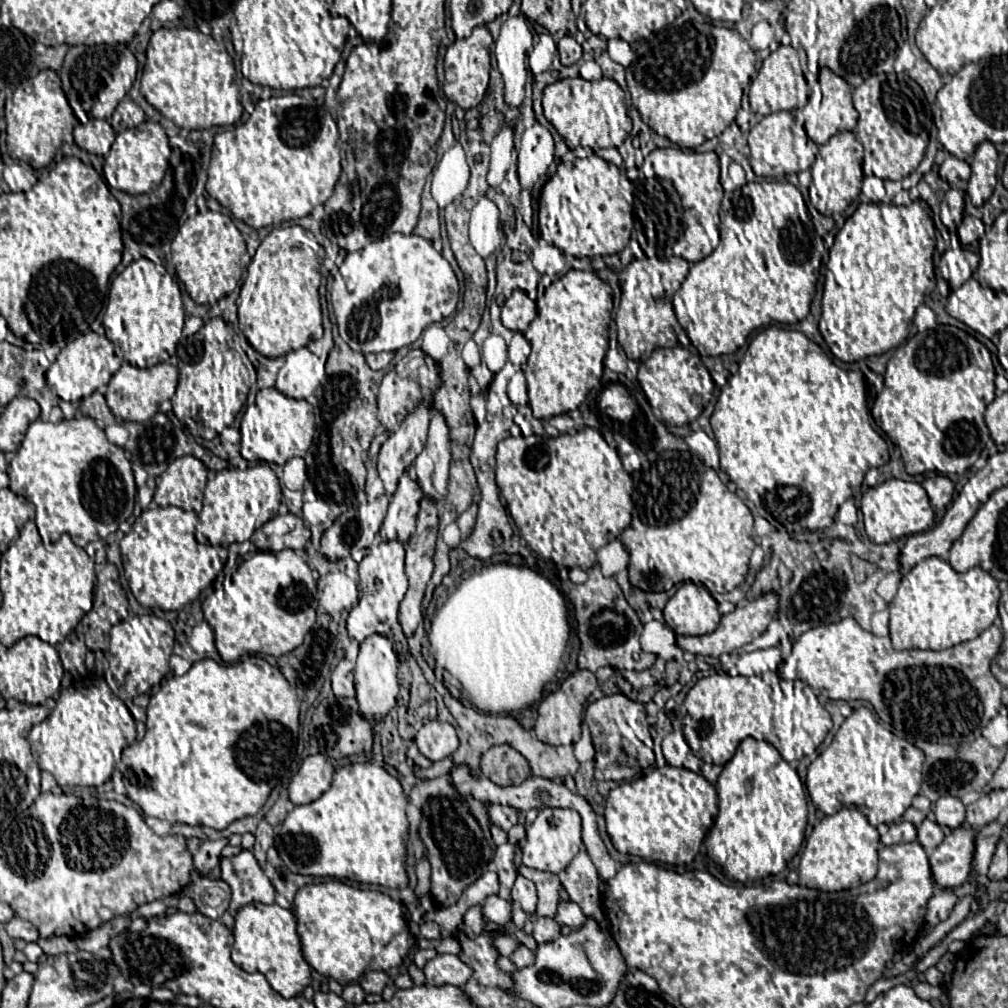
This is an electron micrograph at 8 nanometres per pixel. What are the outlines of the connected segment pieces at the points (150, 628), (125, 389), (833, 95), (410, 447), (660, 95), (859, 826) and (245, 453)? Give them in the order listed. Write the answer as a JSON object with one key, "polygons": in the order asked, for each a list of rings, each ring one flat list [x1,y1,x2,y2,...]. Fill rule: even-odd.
{"polygons":[[[140,615,127,621,119,621,117,625,111,627,109,648,104,652,109,663,105,681,123,701,147,693,153,685,159,685,159,681,169,671,173,643,175,643,173,627,155,615]],[[125,361,107,385,107,393,105,393,107,405,115,417,121,417,123,421,143,423,159,411,159,405,163,401,167,401,175,395,177,375,179,375,179,371,171,363,159,363,159,365,153,365,147,369,139,369,139,367,133,367]],[[820,68,819,85,822,92,819,107,819,137,817,143,825,143,839,131,851,131,857,125,857,111,851,101,853,87,829,69]],[[421,401,421,405,405,417,405,421,391,433,391,437,381,445,377,471,385,485,385,495,391,497,397,479,413,465,413,459,421,453,429,427,429,405]],[[687,21,681,25,671,23,651,39,643,41,635,49,637,59,627,67,627,87,643,123,649,125,657,135,671,139,683,149,693,149,703,141,721,135,723,129,735,121,743,88,755,71,755,61,751,53,743,51,741,43,743,39,735,29,715,27,699,21]],[[843,807,835,815,823,817,811,837,805,841,799,865,799,885,819,889,819,891,843,891,859,887,877,875,877,847,879,833,867,821,867,817,857,811]],[[275,387,261,389,254,404,248,405,240,424,240,453,249,462,264,461,283,465,293,457,303,457,311,448,315,435,313,411,307,401,291,399]]]}

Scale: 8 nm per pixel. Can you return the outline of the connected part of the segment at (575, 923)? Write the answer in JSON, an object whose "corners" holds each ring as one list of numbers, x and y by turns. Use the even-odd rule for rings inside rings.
{"corners":[[559,901,557,913,555,913,553,919,559,925,563,923,563,925,569,925,573,929,577,929,577,927,581,927,585,923,585,915,583,915,583,911,579,909,579,905,575,901]]}

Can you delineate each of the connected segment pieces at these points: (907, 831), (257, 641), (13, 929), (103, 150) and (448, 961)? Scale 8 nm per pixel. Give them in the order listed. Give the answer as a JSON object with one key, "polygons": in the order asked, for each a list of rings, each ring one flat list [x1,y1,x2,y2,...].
{"polygons":[[[899,821,899,823,891,823,883,829,883,837,881,841,885,845,893,845,893,843,909,843,917,839,917,831,913,827,913,823,907,821]],[[283,549,279,553,257,551,251,559,243,559,233,569,229,583,231,583,229,587,225,587,225,581,215,583,213,585,215,591,203,603,205,621,215,631,215,645,224,662,233,663,243,655,256,653,281,657,303,643,303,637,309,633,311,625,315,623,317,583,311,575,309,565,299,555,295,555,291,549]],[[13,917,11,921,5,923,5,931,9,933,9,937,13,939,25,939,25,941,37,941,37,927,33,927,29,921]],[[90,117,86,124,78,120,73,130,73,137,76,145,89,153,107,156,116,133,106,120,96,120]],[[437,955,425,965,425,977,429,985,457,985,463,987,471,977,473,969,465,965,457,955]]]}

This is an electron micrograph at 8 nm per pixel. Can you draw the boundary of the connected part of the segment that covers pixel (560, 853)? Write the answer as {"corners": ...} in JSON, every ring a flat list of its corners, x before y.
{"corners":[[543,807,537,819,527,827,527,845,523,847,523,863,527,867,559,875,581,849,581,817,573,809]]}

